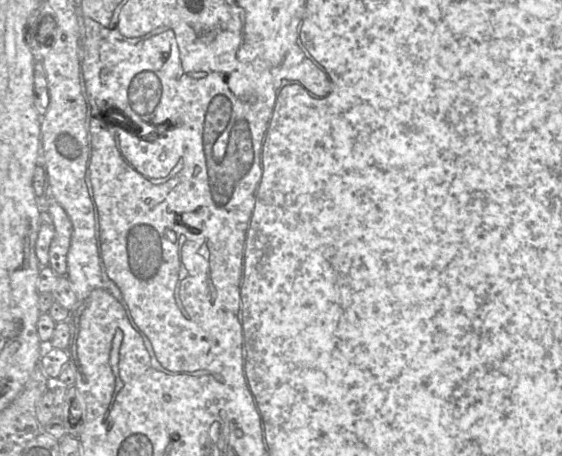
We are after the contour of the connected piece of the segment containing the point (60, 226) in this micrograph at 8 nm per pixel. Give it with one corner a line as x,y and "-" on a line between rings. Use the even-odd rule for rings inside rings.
51,201
47,211
54,226
54,237
49,248
48,265
60,277
67,273
67,254
72,235
72,222
65,210
55,201

